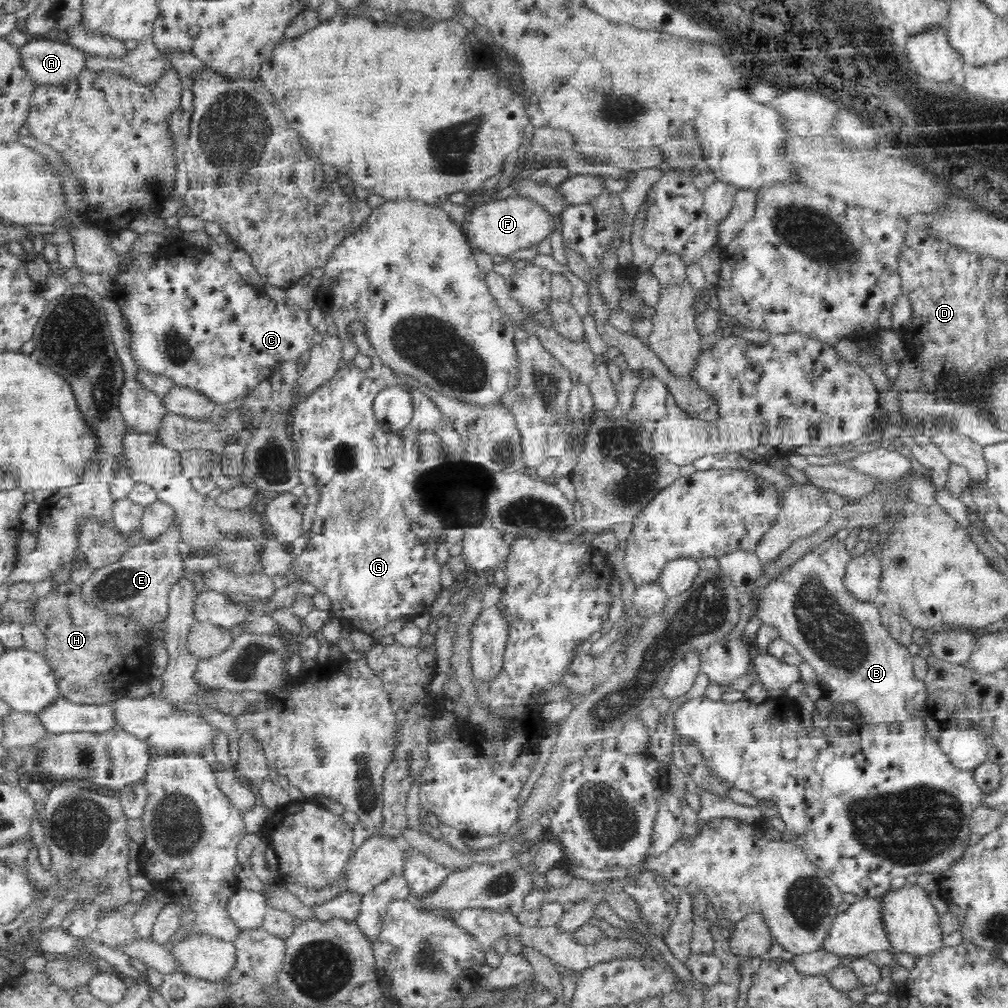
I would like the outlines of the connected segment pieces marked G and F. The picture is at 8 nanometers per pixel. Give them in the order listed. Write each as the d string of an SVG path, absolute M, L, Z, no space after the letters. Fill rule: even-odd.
M353 323L348 332L357 344L357 352L371 358L371 366L361 370L353 360L346 362L327 383L301 397L292 407L290 423L292 439L296 441L297 467L312 472L316 478L315 487L320 490L309 541L303 552L294 558L293 568L295 578L310 582L317 591L330 598L329 610L341 621L342 626L351 626L371 634L397 618L409 619L429 610L442 589L443 567L435 554L442 544L442 530L448 528L448 524L440 518L436 506L452 504L456 490L452 482L424 482L424 478L428 480L436 468L426 468L420 459L416 438L424 430L434 430L442 437L447 452L452 456L460 456L462 435L429 396L412 387L409 390L414 405L412 422L402 434L384 432L373 409L374 400L379 392L396 384L398 377L375 353L364 325ZM412 525L430 528L430 542L420 542L412 531Z
M513 193L502 196L476 208L463 222L462 228L467 242L478 252L486 252L492 256L510 256L525 248L536 248L540 242L556 232L561 224L561 214L550 213L536 200L522 197Z

